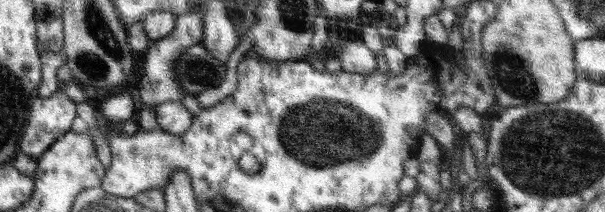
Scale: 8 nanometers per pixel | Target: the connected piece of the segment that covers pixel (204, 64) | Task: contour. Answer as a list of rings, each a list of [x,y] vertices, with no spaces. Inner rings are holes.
[[[201,43],[187,48],[176,60],[176,82],[186,95],[200,95],[208,88],[222,84],[227,68],[212,57]]]

